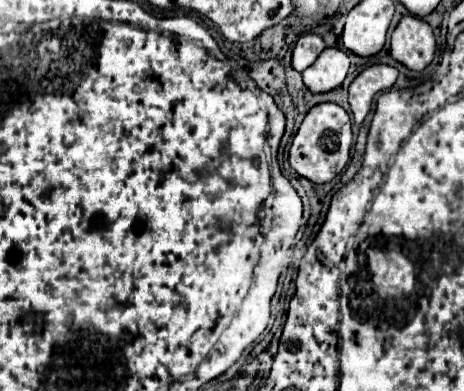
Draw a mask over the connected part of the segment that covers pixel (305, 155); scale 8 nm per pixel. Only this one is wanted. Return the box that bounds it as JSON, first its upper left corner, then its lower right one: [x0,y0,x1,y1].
[288,102,352,184]

